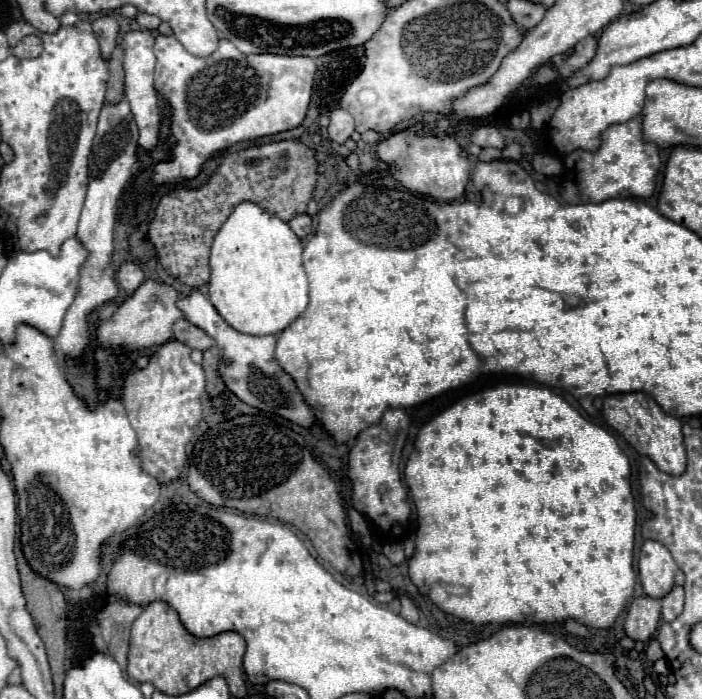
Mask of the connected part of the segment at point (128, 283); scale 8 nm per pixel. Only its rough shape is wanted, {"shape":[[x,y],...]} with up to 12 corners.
{"shape":[[122,263],[116,283],[122,289],[138,289],[144,273],[138,263]]}

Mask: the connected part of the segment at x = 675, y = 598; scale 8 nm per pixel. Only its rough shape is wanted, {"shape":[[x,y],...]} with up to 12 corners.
{"shape":[[684,589],[662,597],[662,621],[674,621],[684,609]]}

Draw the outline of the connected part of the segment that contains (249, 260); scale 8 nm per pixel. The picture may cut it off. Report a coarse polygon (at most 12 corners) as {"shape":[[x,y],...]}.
{"shape":[[240,203],[210,249],[208,299],[246,335],[308,305],[302,241]]}

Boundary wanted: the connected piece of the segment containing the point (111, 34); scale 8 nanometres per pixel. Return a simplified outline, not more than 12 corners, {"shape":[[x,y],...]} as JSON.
{"shape":[[100,15],[92,23],[100,37],[102,57],[108,59],[116,47],[118,21]]}

